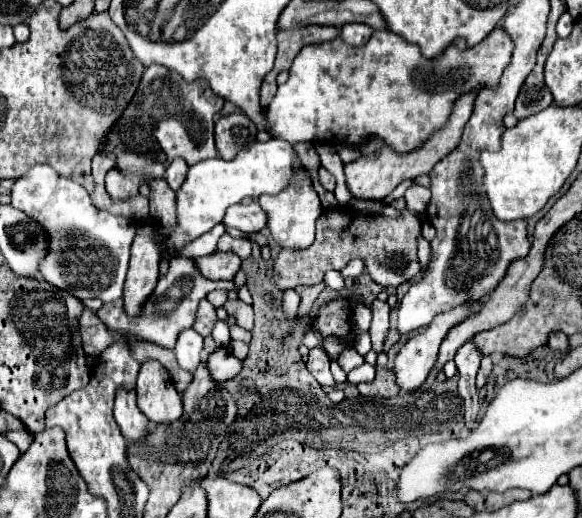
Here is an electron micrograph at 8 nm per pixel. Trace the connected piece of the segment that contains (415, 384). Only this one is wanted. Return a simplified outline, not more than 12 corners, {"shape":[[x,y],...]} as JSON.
{"shape":[[483,300],[437,316],[399,350],[395,384],[413,392],[435,366],[451,326],[481,310]]}

